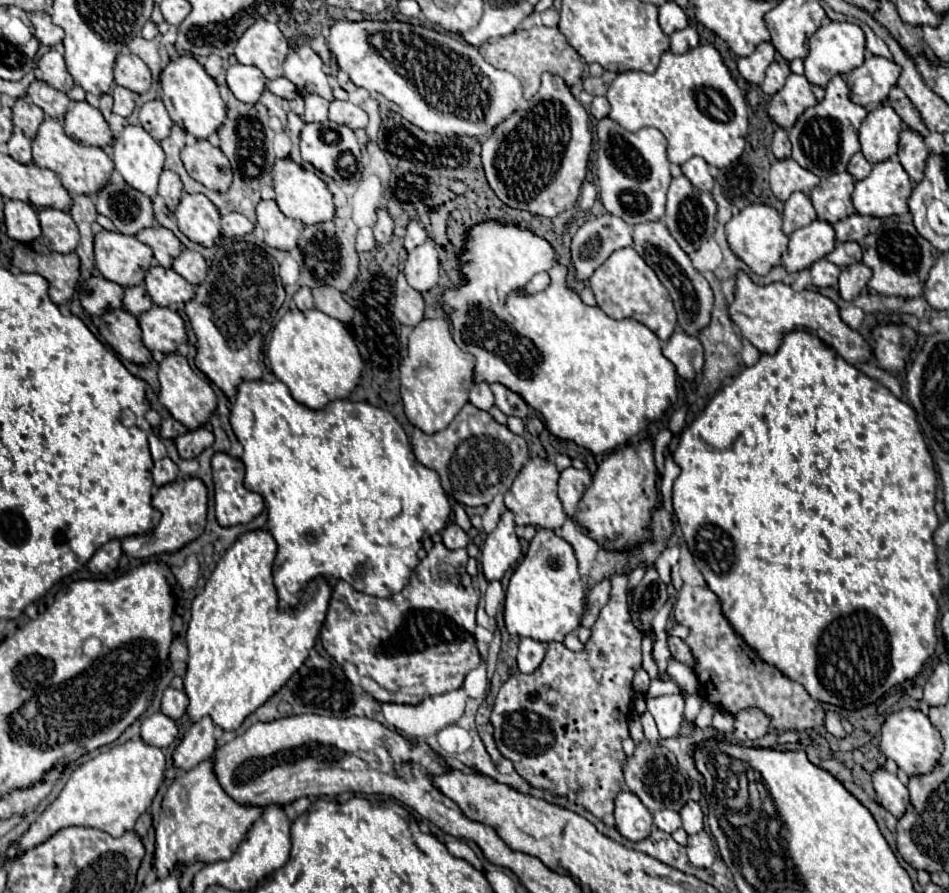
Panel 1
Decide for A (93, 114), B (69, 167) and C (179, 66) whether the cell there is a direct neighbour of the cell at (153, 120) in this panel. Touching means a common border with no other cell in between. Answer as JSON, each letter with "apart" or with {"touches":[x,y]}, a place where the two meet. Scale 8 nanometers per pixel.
{"A":"apart","B":"apart","C":{"touches":[166,109]}}

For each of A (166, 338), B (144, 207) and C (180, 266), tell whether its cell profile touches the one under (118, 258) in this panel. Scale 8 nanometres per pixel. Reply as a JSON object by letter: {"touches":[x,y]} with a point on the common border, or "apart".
{"A":"apart","B":{"touches":[125,234]},"C":"apart"}

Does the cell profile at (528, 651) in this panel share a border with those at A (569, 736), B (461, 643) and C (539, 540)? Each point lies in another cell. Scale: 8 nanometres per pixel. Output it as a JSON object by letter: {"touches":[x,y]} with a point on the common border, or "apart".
{"A":{"touches":[538,666]},"B":"apart","C":{"touches":[534,639]}}

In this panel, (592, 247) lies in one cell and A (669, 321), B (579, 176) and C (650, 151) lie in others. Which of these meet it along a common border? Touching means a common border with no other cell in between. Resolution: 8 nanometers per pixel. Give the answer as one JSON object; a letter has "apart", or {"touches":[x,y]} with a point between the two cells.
{"A":{"touches":[607,258]},"B":"apart","C":{"touches":[619,216]}}

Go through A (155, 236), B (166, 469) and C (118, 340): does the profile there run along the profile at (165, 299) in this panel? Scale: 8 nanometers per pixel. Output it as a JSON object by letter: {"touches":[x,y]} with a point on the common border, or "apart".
{"A":{"touches":[162,266]},"B":"apart","C":"apart"}

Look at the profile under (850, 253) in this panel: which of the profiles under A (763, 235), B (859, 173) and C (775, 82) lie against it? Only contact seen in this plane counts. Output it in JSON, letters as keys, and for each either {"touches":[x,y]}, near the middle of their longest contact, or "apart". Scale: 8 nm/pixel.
{"A":"apart","B":"apart","C":"apart"}

